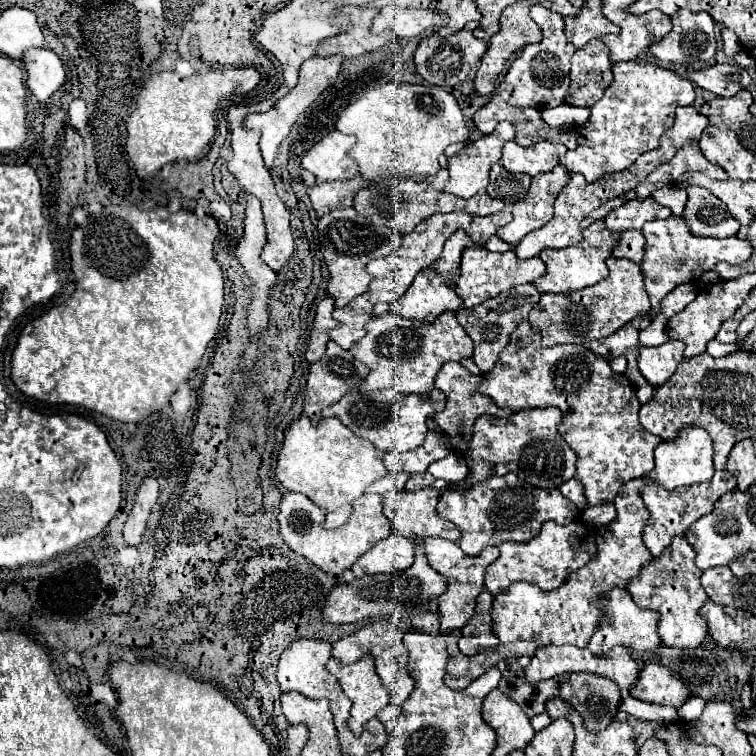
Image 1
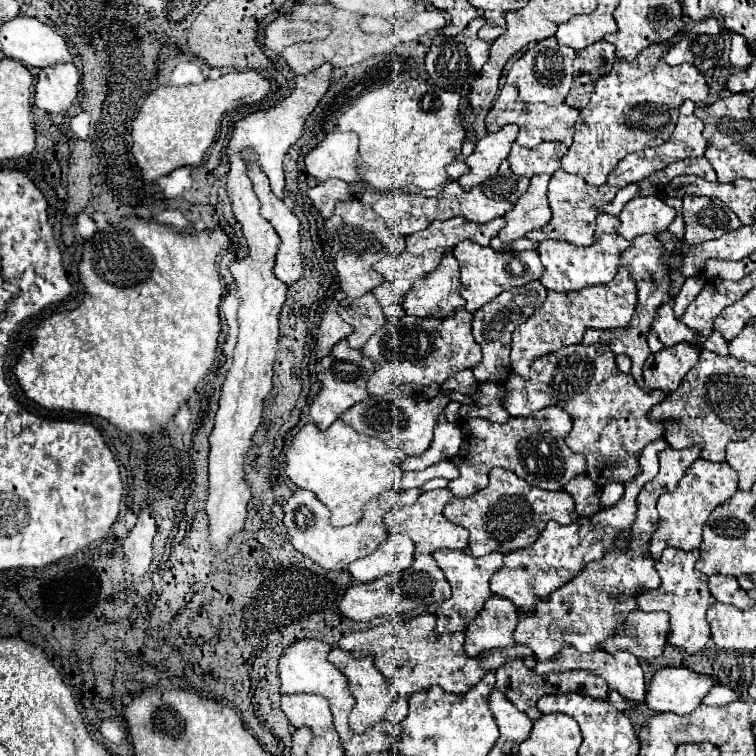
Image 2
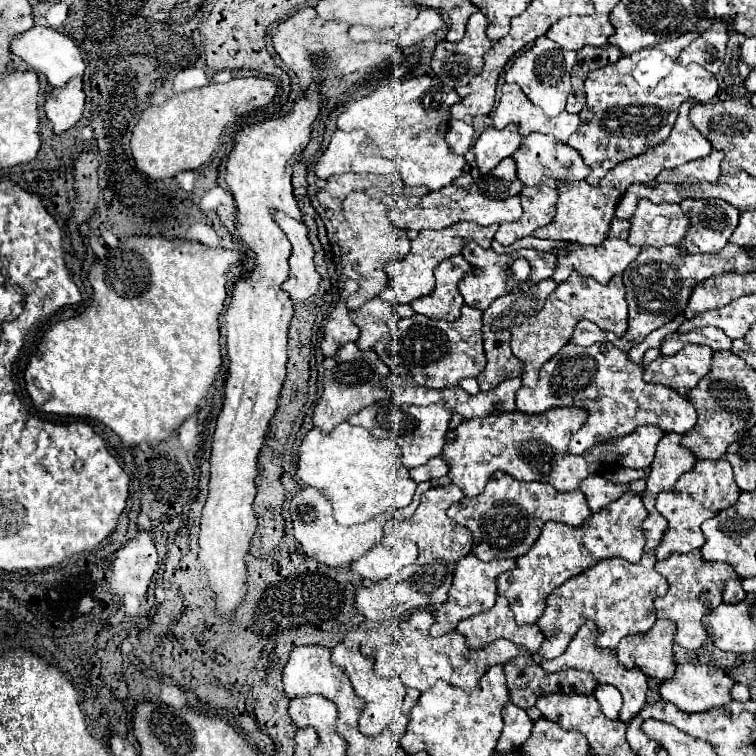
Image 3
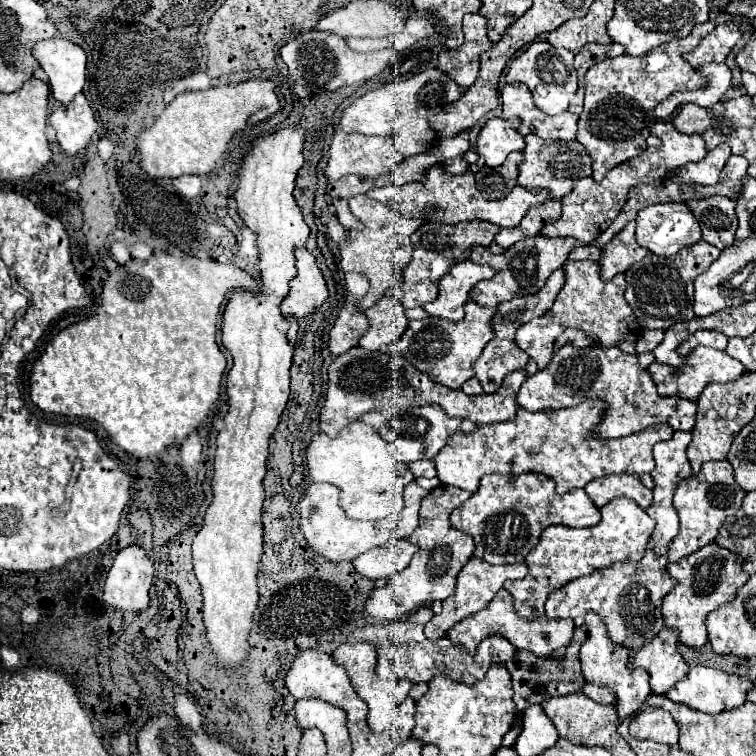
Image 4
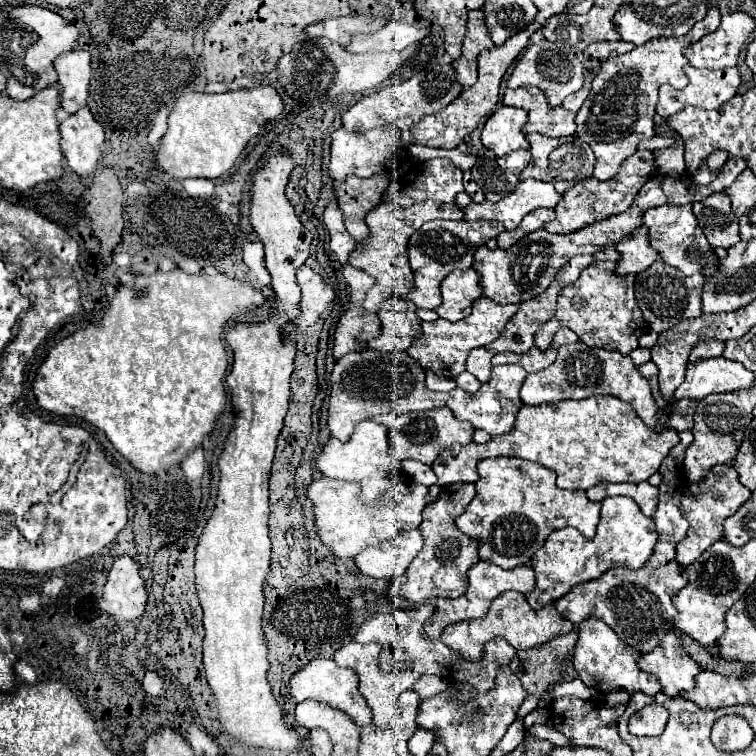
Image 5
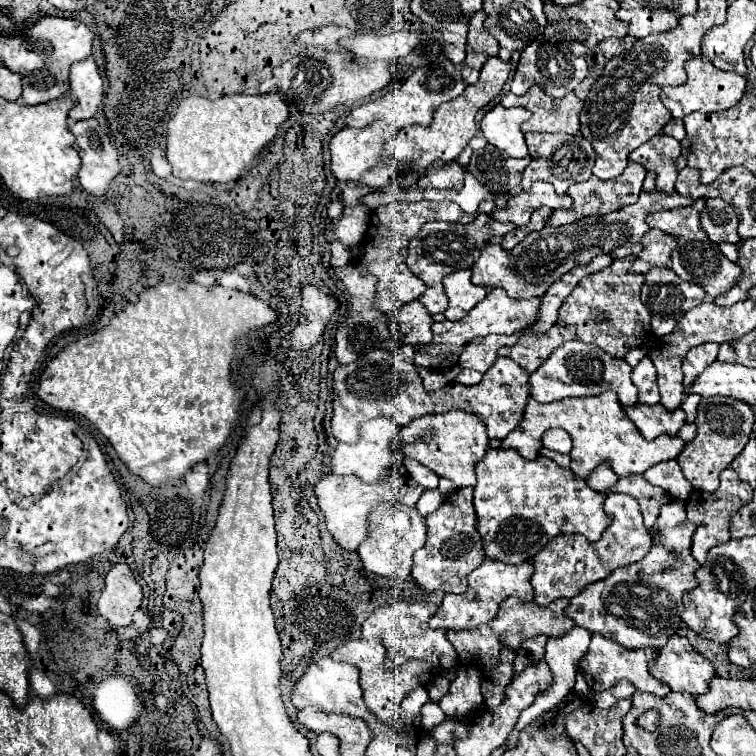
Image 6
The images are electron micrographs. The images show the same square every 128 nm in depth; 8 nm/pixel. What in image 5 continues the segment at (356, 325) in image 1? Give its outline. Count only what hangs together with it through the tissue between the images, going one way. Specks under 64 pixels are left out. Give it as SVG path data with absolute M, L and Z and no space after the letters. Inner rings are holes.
M388 298L380 304L378 318L382 322L382 334L370 342L370 348L388 354L408 350L408 344L422 334L422 320L416 314L416 306L404 298Z

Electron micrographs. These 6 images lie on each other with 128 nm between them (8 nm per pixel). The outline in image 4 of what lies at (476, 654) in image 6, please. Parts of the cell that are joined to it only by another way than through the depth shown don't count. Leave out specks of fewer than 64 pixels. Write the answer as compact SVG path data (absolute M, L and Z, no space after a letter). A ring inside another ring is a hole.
M504 588L494 596L494 600L480 612L464 618L460 624L454 624L448 632L446 632L446 638L454 644L460 644L466 648L468 654L474 654L476 652L476 646L492 636L492 634L498 634L498 636L504 636L506 640L510 640L510 644L514 648L524 648L524 650L530 650L534 652L536 656L548 656L552 654L554 650L558 648L564 648L572 642L572 630L574 630L574 620L552 620L548 616L538 616L538 618L532 618L532 620L526 620L522 618L516 608L514 608L514 598L510 592L506 592Z

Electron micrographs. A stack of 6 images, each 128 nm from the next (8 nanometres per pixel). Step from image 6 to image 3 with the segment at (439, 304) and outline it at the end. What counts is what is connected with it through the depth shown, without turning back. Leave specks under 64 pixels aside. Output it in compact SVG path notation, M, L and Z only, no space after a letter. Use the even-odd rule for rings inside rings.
M460 222L460 224L452 224L450 228L442 228L442 230L418 232L412 238L410 252L402 260L394 260L394 262L390 262L386 266L388 284L386 284L386 288L378 296L382 300L390 302L390 304L412 304L412 300L418 300L422 296L432 294L432 290L434 290L434 274L432 274L434 268L442 260L460 254L468 242L476 242L482 248L490 248L496 230L498 230L498 226L488 226L486 228L486 226L472 224L472 222Z

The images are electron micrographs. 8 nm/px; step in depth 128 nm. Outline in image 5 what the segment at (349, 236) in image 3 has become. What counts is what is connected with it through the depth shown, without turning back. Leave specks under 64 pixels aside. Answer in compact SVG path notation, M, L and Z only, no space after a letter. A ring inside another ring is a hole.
M424 200L420 204L414 204L410 208L400 208L394 202L380 202L368 216L366 224L370 228L370 236L356 244L354 252L350 254L350 264L356 268L362 268L366 274L376 278L374 288L364 298L364 308L368 312L378 312L380 304L392 296L404 296L414 290L414 276L408 266L408 254L406 244L410 236L428 220L464 220L464 212L456 204L440 204L432 200Z

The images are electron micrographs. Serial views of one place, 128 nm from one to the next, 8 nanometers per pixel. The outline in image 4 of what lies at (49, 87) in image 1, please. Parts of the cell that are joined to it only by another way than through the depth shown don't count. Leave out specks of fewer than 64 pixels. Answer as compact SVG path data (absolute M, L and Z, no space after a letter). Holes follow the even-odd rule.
M84 94L76 96L76 100L72 100L72 104L54 110L50 114L50 124L56 130L58 144L72 158L76 158L78 154L82 154L88 148L88 144L92 142L92 136L98 128L94 112L92 112L88 100L84 98Z

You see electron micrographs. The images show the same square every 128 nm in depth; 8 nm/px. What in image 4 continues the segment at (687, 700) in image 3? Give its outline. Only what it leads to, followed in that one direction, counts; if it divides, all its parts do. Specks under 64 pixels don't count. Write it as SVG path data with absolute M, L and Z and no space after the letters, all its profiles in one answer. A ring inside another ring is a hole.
M692 666L688 670L688 678L678 682L666 696L678 704L686 704L688 708L708 712L708 714L718 714L722 710L736 708L746 702L748 692L754 688L754 684L748 678L736 676L736 674L726 674L722 670L714 668L704 668L704 666Z

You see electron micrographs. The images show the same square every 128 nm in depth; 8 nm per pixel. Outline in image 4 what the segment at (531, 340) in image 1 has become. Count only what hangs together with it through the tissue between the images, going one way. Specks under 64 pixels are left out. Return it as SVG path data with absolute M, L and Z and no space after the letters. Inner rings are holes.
M562 346L550 364L534 376L528 376L518 392L518 404L538 412L546 408L564 408L580 404L584 398L602 398L610 406L610 418L604 418L596 428L600 438L620 438L640 432L648 426L668 422L674 430L692 430L696 418L696 402L684 398L660 398L652 376L640 368L636 356L620 352L620 348L574 348Z

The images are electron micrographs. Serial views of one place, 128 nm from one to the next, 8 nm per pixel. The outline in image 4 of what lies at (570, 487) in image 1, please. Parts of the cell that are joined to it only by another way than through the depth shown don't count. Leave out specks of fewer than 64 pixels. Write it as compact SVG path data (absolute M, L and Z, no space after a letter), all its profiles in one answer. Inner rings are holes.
M604 476L586 484L584 490L598 508L602 508L616 496L632 498L642 510L652 504L652 490L644 488L636 476Z

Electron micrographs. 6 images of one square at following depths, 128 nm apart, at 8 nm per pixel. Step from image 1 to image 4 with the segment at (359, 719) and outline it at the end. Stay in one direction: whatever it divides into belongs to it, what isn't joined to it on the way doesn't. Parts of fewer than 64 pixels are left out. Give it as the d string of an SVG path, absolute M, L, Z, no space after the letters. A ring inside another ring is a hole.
M340 644L332 658L342 664L346 670L348 670L348 676L352 680L352 686L354 690L358 692L358 696L368 704L370 712L368 712L368 726L372 728L372 732L382 732L388 728L388 724L392 722L392 718L396 716L396 708L398 708L398 716L404 714L404 708L406 710L412 710L414 708L414 715L416 713L416 703L408 696L408 690L412 688L412 682L406 680L406 678L394 678L394 680L380 680L376 676L376 646L374 644ZM404 698L406 698L404 700ZM402 700L404 700L402 702ZM406 700L410 700L410 704L406 704ZM400 702L402 702L400 704ZM414 702L414 704L412 704ZM398 704L399 707L398 707Z

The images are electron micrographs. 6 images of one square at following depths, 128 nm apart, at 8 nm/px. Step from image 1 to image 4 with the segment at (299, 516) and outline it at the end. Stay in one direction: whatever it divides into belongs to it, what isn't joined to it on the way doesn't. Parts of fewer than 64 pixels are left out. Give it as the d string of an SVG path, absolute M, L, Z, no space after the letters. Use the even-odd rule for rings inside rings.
M310 484L304 498L298 502L298 514L300 514L300 530L304 532L308 544L322 554L324 558L332 562L342 560L354 560L364 550L370 550L374 546L382 546L388 540L392 540L392 520L348 520L340 506L340 488L334 484Z

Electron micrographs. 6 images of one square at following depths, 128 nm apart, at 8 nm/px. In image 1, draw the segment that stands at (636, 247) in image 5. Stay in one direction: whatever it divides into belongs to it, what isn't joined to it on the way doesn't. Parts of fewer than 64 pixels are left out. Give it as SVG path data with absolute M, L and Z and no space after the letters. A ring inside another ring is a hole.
M596 220L594 224L590 224L584 230L584 238L580 244L576 246L568 246L568 248L544 248L540 254L540 258L546 264L546 274L534 282L536 288L540 288L540 292L570 292L570 290L582 290L586 286L592 286L600 280L604 280L608 276L608 266L606 260L612 256L612 248L618 244L618 234L610 232L604 224L604 220Z

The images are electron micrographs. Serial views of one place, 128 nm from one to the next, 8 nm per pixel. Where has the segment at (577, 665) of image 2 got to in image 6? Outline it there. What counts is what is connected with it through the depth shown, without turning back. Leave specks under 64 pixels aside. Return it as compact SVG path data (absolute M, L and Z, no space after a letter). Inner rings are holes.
M592 634L592 642L588 646L588 652L580 660L580 668L584 672L584 678L592 690L610 690L620 680L628 680L638 692L650 692L654 696L666 696L670 688L666 684L660 684L650 672L648 662L654 660L658 650L654 648L640 648L640 650L628 650L622 644L616 644L612 638L604 638L600 634Z

